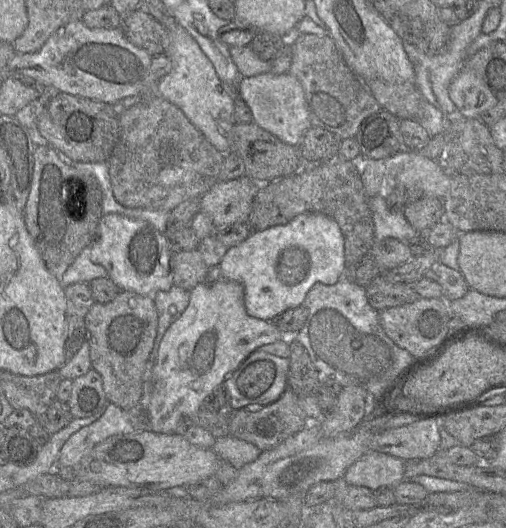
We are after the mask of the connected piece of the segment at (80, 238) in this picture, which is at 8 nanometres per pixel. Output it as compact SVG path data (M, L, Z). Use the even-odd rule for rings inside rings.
M50 145L36 146L24 220L47 269L58 280L80 252L91 245L102 216L102 193L95 176L65 164Z

